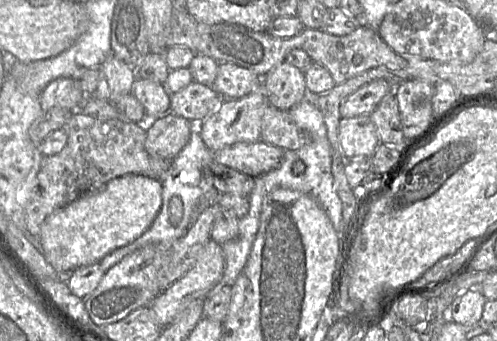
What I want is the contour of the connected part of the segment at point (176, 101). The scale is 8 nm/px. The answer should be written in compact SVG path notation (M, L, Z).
M193 80L185 88L171 95L170 113L198 124L213 113L222 100L213 87Z

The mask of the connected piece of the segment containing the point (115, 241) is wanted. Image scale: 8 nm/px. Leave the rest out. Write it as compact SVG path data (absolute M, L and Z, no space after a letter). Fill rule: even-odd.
M138 174L114 178L100 190L51 213L39 233L40 252L60 275L68 275L139 238L154 221L161 204L160 180Z

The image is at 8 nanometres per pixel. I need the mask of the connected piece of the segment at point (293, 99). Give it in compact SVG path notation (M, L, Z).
M286 60L262 78L269 105L289 111L308 97L304 72Z

